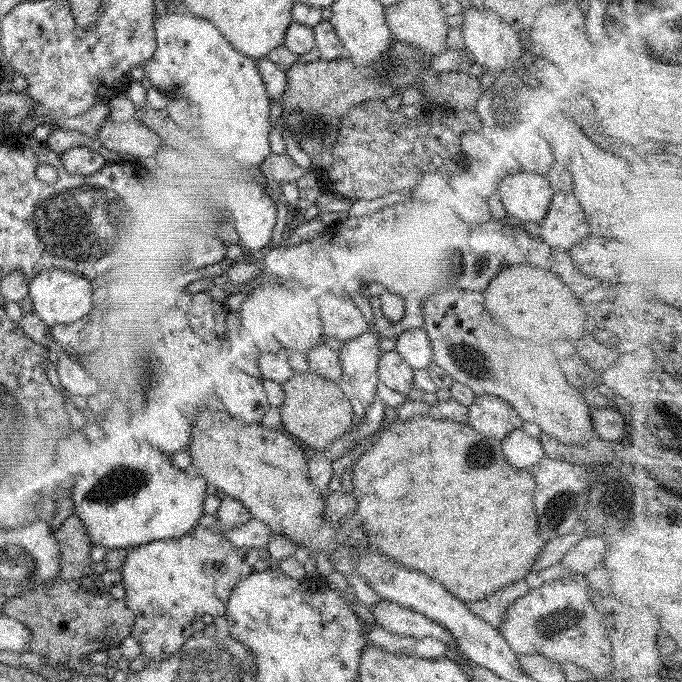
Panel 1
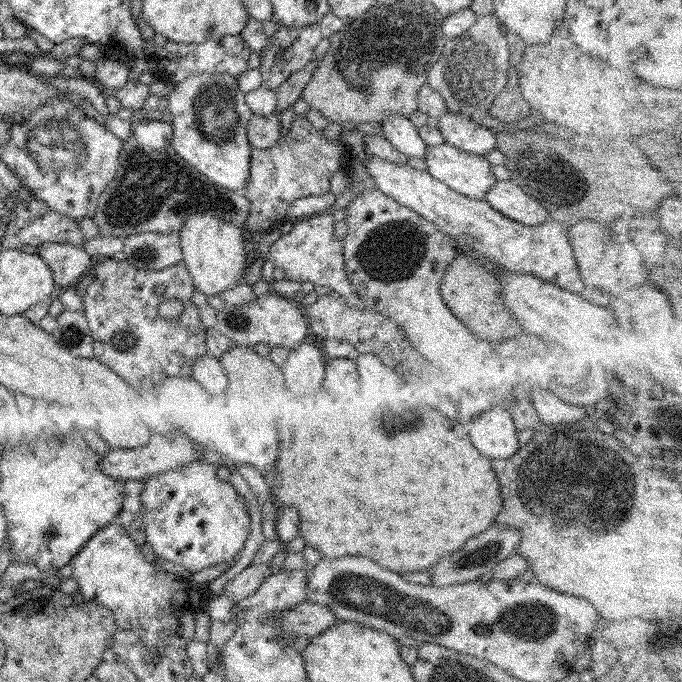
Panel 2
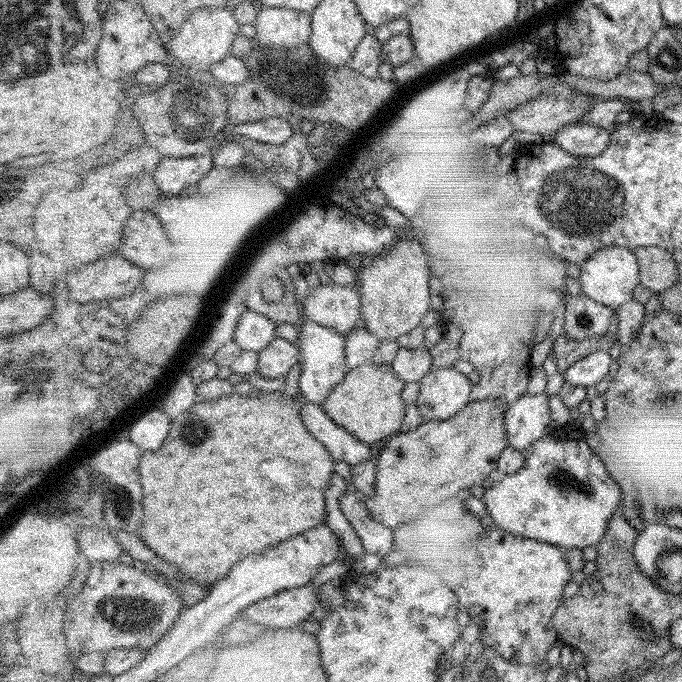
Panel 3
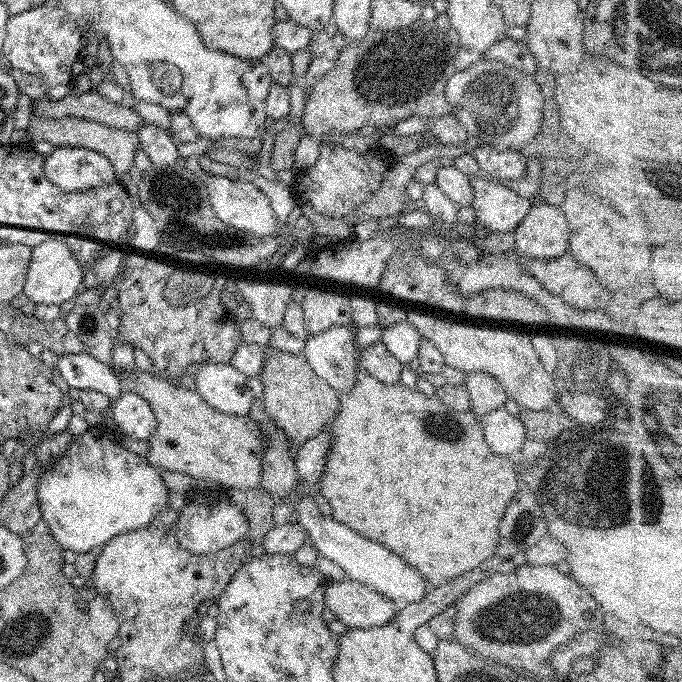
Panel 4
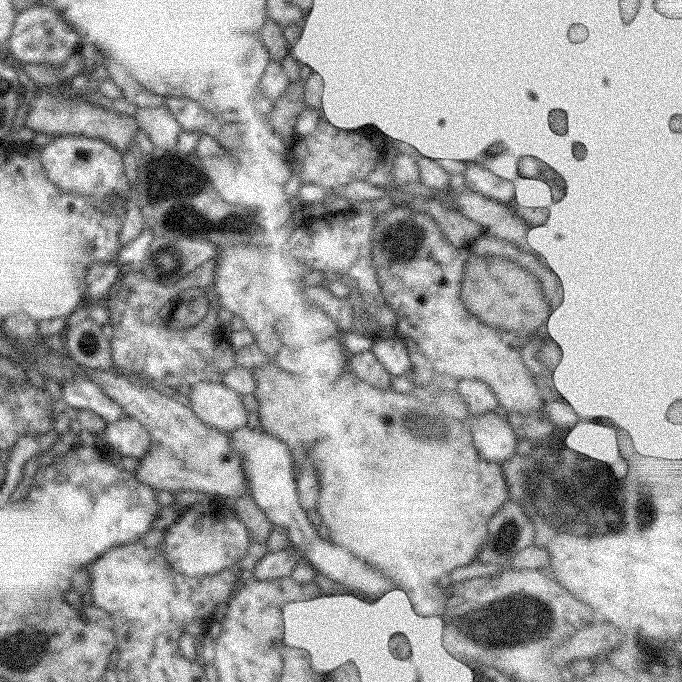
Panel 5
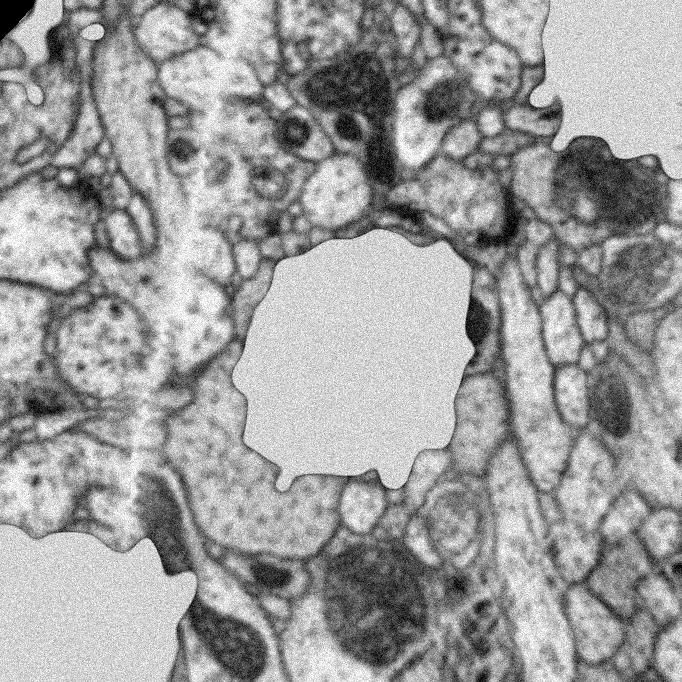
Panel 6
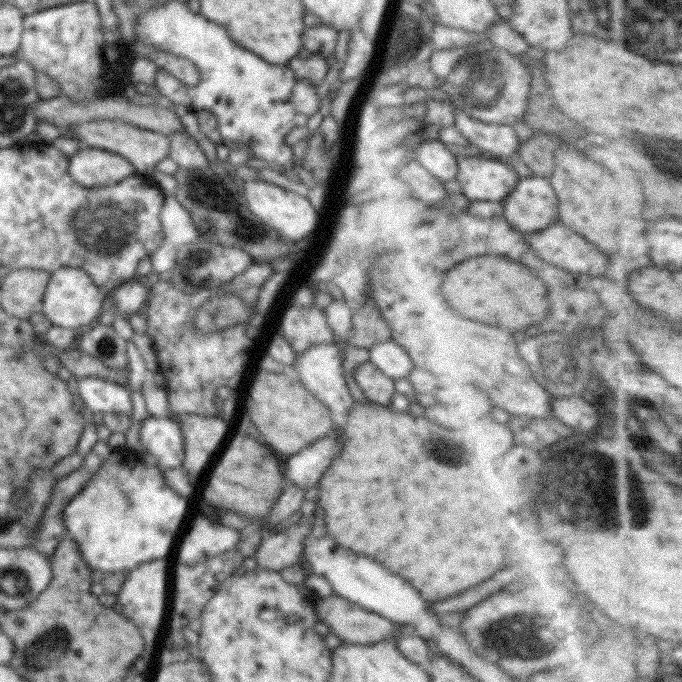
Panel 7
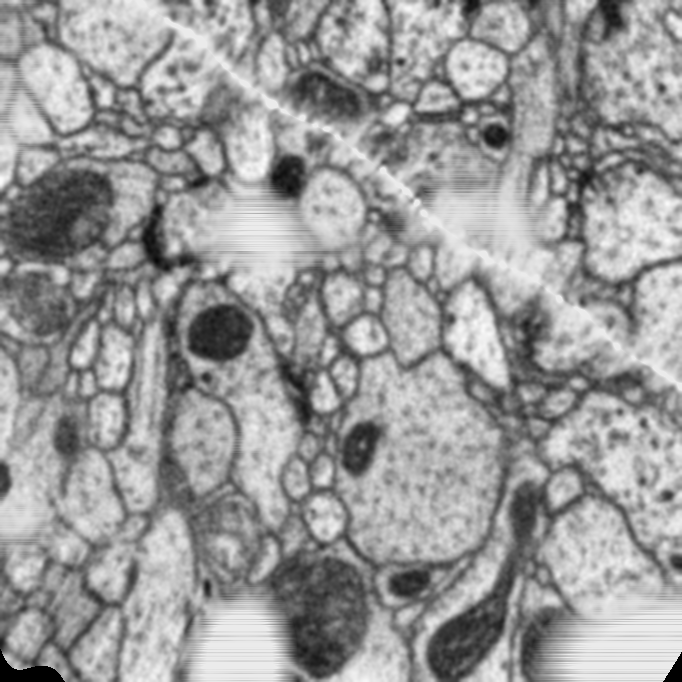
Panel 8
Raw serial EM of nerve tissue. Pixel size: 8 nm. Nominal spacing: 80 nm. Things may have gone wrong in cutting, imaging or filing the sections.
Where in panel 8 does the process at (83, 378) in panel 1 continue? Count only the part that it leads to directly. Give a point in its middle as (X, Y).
(540, 193)

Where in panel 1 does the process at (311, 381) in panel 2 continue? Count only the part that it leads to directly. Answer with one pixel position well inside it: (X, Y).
(359, 358)

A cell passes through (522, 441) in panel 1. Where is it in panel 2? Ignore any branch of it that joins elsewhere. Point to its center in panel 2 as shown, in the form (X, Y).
(493, 434)

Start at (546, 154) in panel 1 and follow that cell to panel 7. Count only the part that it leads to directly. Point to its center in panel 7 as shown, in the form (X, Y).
(502, 141)

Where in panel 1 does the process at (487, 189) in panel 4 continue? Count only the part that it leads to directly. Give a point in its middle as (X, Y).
(527, 197)

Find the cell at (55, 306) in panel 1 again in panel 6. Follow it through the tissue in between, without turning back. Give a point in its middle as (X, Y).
(195, 79)

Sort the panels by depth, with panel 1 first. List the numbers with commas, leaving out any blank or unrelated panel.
1, 3, 7, 4, 5, 8, 6, 2

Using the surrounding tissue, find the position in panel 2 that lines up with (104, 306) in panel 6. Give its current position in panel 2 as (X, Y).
(166, 492)

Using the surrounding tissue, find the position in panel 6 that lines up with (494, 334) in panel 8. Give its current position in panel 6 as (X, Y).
(177, 338)

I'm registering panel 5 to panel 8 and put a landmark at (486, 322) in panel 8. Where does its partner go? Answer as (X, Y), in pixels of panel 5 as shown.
(243, 467)

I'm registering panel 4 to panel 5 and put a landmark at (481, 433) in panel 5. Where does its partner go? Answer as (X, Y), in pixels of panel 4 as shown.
(487, 426)

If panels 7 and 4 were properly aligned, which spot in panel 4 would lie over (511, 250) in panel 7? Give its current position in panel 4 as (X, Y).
(528, 283)

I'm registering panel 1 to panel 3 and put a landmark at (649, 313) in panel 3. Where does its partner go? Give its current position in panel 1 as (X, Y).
(16, 328)

